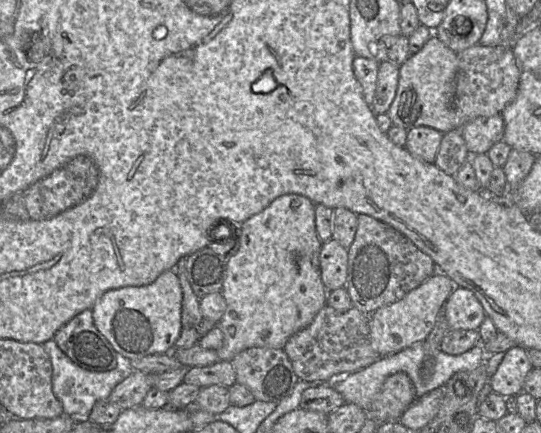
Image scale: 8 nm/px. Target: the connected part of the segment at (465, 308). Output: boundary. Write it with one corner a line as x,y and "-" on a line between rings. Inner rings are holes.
454,286
442,310
449,329
478,330
486,313
474,293
463,287

